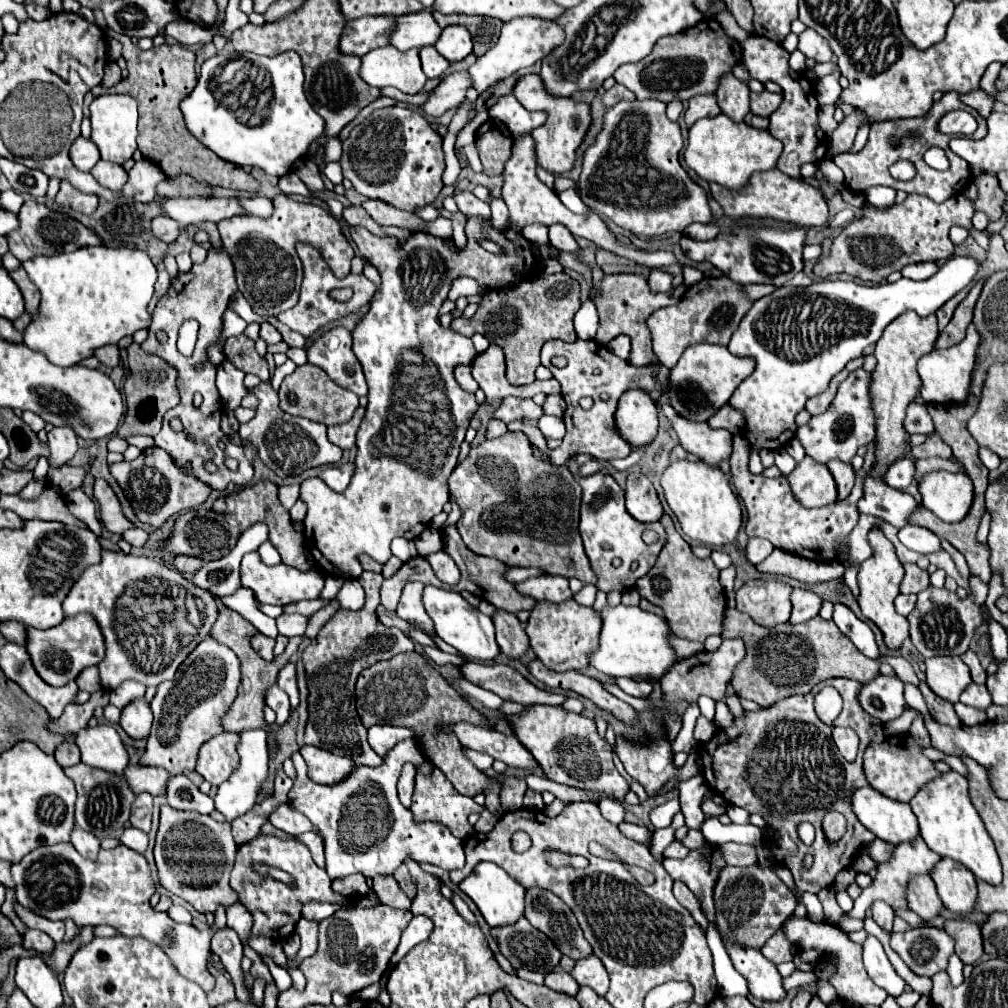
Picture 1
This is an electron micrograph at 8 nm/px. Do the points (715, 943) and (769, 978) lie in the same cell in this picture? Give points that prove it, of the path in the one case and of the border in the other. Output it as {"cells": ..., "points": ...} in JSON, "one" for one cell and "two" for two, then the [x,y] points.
{"cells":"two","points":[[722,937],[726,951],[729,953],[729,956],[731,957],[733,966],[737,969],[737,972],[740,972],[747,979],[750,993]]}

